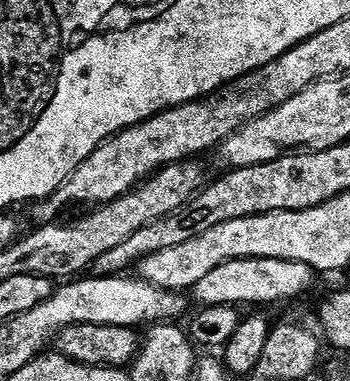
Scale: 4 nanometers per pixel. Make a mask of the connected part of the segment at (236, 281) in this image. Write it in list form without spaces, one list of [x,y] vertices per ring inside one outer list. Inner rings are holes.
[[[238,259],[217,265],[193,289],[193,299],[203,307],[229,307],[239,303],[279,303],[303,295],[317,279],[317,272],[301,261],[280,259]]]

